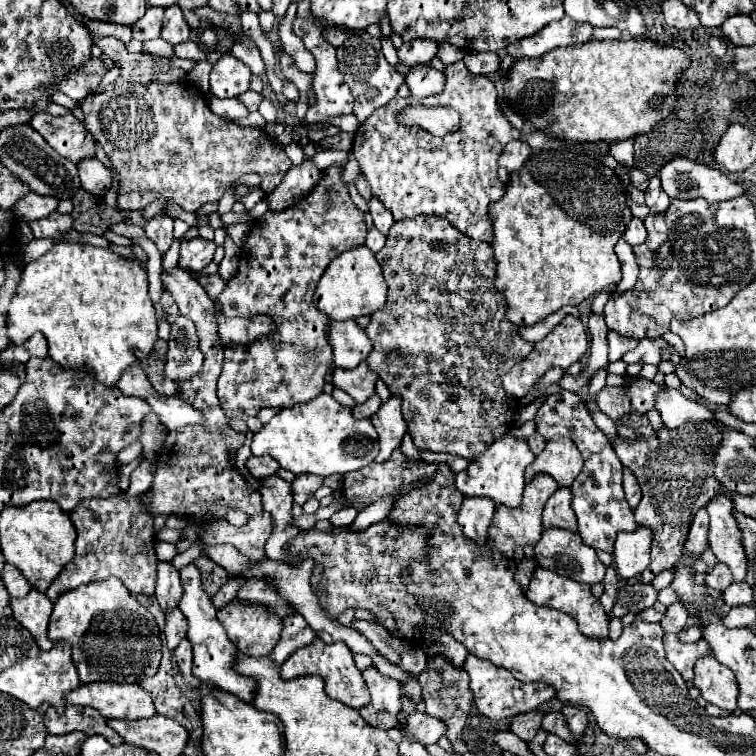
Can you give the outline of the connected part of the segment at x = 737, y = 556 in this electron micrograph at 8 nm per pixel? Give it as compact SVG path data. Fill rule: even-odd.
M719 495L709 501L705 507L711 515L709 525L709 547L715 553L717 561L725 563L731 573L733 581L745 581L747 573L747 559L743 553L743 545L739 545L739 529L731 515L733 503L729 497Z

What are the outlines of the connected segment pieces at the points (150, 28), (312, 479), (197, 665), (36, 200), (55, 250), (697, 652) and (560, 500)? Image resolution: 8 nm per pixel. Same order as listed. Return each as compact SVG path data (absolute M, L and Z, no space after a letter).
M149 7L147 13L133 25L133 37L139 41L157 39L163 23L163 9L161 7Z
M297 475L291 483L293 489L293 503L305 503L307 499L313 497L313 493L323 485L323 477L319 475Z
M189 563L187 567L181 569L181 585L183 585L183 597L179 599L179 609L185 615L185 619L189 621L189 631L187 631L187 639L193 645L193 673L209 685L215 685L223 691L229 691L237 697L241 697L243 701L251 703L251 693L255 691L255 681L251 681L249 677L239 677L231 665L235 659L235 645L229 641L223 625L217 621L217 609L213 607L211 597L205 593L203 585L201 585L201 571L197 565Z
M29 193L27 197L23 197L23 201L19 201L19 205L15 205L15 215L21 217L23 221L35 221L35 219L47 217L47 213L53 213L57 205L59 205L59 199L55 197Z
M55 243L37 261L31 261L23 273L17 293L9 305L7 331L15 345L25 343L35 331L41 331L49 343L49 357L63 369L89 369L105 387L115 387L123 371L139 365L135 351L151 353L157 343L157 317L147 293L147 271L129 257L109 249L83 243Z
M669 633L669 635L663 637L663 645L665 645L667 661L681 673L681 677L685 681L693 679L693 665L695 665L695 661L699 657L711 653L711 649L707 649L707 643L703 639L697 641L697 643L685 645L673 633Z
M559 487L557 493L553 493L545 505L543 511L543 527L559 527L567 531L575 531L575 513L571 509L573 493L571 489Z

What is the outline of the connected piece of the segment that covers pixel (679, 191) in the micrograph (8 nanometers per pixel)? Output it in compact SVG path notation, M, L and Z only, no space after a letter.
M675 157L659 169L659 179L663 191L671 199L697 199L725 201L743 195L743 187L727 179L719 169L707 167L703 163L689 161L687 157Z

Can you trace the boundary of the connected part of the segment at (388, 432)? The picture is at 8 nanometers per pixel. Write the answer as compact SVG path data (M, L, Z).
M391 395L375 415L371 415L371 423L375 425L377 433L379 433L379 443L381 443L381 451L375 459L375 463L385 463L391 455L393 449L397 449L401 445L401 439L407 431L407 423L403 421L401 415L401 397L399 395Z

